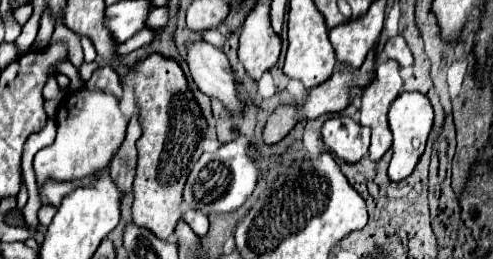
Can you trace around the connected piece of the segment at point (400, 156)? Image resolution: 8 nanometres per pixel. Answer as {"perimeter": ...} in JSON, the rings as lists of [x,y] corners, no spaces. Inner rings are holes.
{"perimeter":[[[401,93],[391,109],[389,109],[389,127],[393,133],[393,159],[389,163],[389,177],[391,181],[401,181],[405,177],[409,177],[425,149],[427,143],[427,135],[431,131],[433,125],[433,107],[429,103],[429,99],[421,93]]]}

